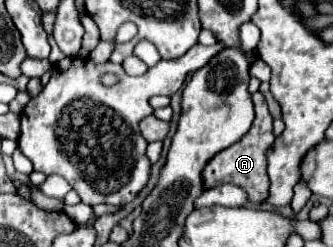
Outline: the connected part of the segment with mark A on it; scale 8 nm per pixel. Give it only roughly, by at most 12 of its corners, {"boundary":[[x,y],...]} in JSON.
{"boundary":[[253,95],[247,135],[203,171],[205,189],[233,183],[249,203],[269,197],[267,149],[275,137],[265,97]]}

